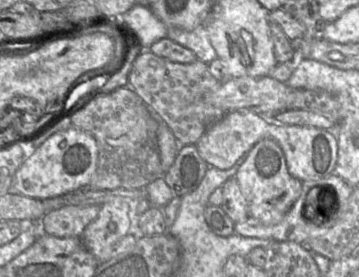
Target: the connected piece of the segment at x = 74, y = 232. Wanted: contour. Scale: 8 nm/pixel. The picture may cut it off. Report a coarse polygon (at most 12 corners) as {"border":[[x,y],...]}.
{"border":[[67,205],[46,213],[40,234],[81,237],[99,205]]}

